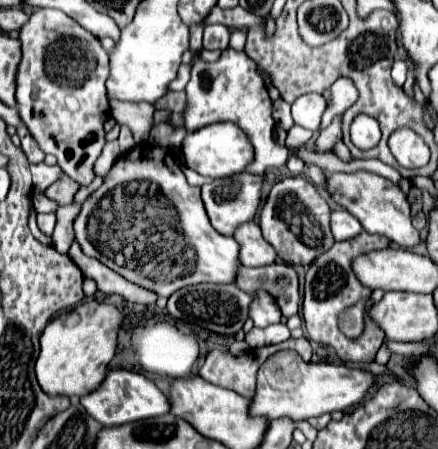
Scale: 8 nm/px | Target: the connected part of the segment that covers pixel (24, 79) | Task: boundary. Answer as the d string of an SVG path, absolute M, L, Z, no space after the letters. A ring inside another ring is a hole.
M36 9L30 19L20 27L22 61L16 71L16 109L30 135L36 139L44 153L56 155L58 167L80 185L88 185L94 179L94 161L104 147L104 123L110 117L106 79L108 79L108 53L100 41L80 27L74 19L56 9Z

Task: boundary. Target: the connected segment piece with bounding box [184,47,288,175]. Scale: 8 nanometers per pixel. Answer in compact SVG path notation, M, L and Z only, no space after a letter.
M228 47L214 63L204 63L196 59L192 67L192 77L186 85L186 95L188 95L188 111L186 111L184 127L188 133L194 133L212 123L232 121L246 131L250 143L254 145L256 157L246 171L254 175L262 175L270 167L286 165L288 149L272 143L274 119L270 115L272 101L266 91L266 83L262 77L258 77L256 63L244 51L234 51L232 47Z

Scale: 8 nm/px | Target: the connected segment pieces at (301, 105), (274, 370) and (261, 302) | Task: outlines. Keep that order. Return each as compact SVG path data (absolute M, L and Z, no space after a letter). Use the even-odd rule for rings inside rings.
M316 93L302 95L292 103L292 119L300 127L318 131L324 107L326 107L326 101L322 95L316 95Z
M280 351L276 355L272 355L260 367L258 387L256 387L254 397L250 399L248 415L250 417L266 417L268 421L282 419L282 417L288 417L292 421L308 421L310 417L318 417L318 415L332 413L332 411L346 411L350 407L356 407L362 401L362 397L366 395L366 391L372 383L374 383L372 373L358 371L358 369L348 369L344 365L334 365L334 363L324 363L324 361L306 363L304 359L300 359L300 355L296 355L296 351Z
M254 291L252 303L248 305L248 317L254 321L254 327L268 327L280 323L280 307L268 291Z

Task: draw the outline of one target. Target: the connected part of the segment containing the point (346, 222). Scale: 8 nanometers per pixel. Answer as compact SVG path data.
M338 209L338 211L332 211L330 229L332 229L332 235L336 241L344 241L344 239L356 237L362 231L362 225L346 209Z

